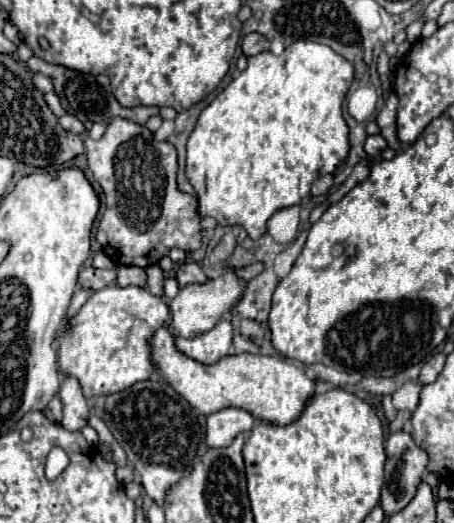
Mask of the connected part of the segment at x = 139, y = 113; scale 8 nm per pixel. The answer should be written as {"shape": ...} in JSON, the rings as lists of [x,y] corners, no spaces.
{"shape":[[[32,56],[26,64],[28,64],[28,68],[30,68],[32,72],[40,72],[40,74],[44,74],[44,76],[48,76],[48,78],[52,80],[54,90],[56,90],[56,94],[60,96],[60,102],[62,102],[64,110],[66,110],[68,114],[80,118],[82,122],[88,122],[88,120],[90,120],[90,122],[104,122],[104,124],[110,124],[110,120],[112,120],[114,116],[122,116],[122,118],[134,120],[134,122],[138,122],[138,124],[146,124],[146,120],[148,120],[150,116],[154,116],[154,114],[158,114],[158,110],[160,110],[158,106],[138,106],[138,108],[124,108],[124,106],[120,106],[120,104],[116,102],[116,98],[112,96],[112,92],[106,90],[106,88],[102,88],[102,86],[96,82],[96,78],[90,76],[90,74],[82,74],[82,72],[70,70],[70,68],[66,68],[66,66],[60,66],[60,64],[48,64],[48,62],[44,62],[42,58],[36,58],[36,56]]]}

